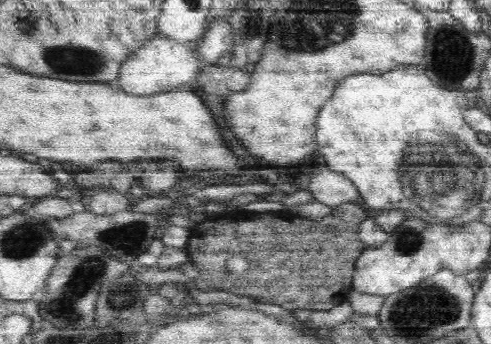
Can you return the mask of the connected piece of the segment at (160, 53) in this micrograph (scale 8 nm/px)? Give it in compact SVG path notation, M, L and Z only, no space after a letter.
M159 35L121 65L119 85L123 91L131 95L163 93L163 91L171 91L171 89L177 89L179 85L187 85L189 81L194 81L203 65L205 64L197 52L191 51L190 44L179 43Z

